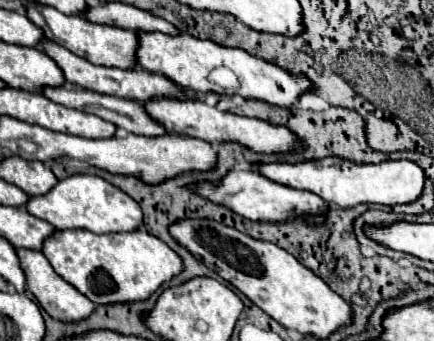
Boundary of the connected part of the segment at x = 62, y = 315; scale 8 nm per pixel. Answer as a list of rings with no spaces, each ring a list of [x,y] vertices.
[[[16,250],[22,262],[22,268],[26,272],[26,282],[28,282],[28,290],[36,296],[38,304],[56,320],[60,322],[78,322],[88,318],[94,312],[94,304],[80,294],[72,284],[68,284],[66,280],[62,280],[50,266],[50,262],[46,260],[46,256],[42,252],[34,252],[34,250]]]

